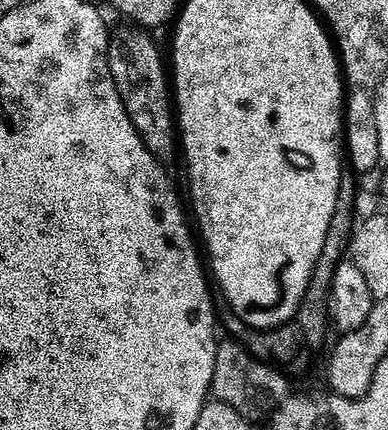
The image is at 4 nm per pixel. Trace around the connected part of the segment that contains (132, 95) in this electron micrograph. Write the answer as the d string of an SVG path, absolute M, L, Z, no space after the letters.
M124 24L109 35L109 67L115 80L115 88L131 116L131 124L139 132L143 144L162 160L168 160L178 145L175 133L175 110L171 105L171 86L167 81L167 66L161 63L161 54L153 43L148 29L136 24Z

